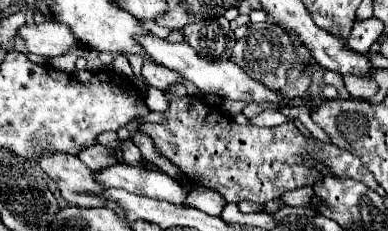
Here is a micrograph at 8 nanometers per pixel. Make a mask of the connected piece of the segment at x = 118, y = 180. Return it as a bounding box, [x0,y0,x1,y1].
[97,162,189,206]

